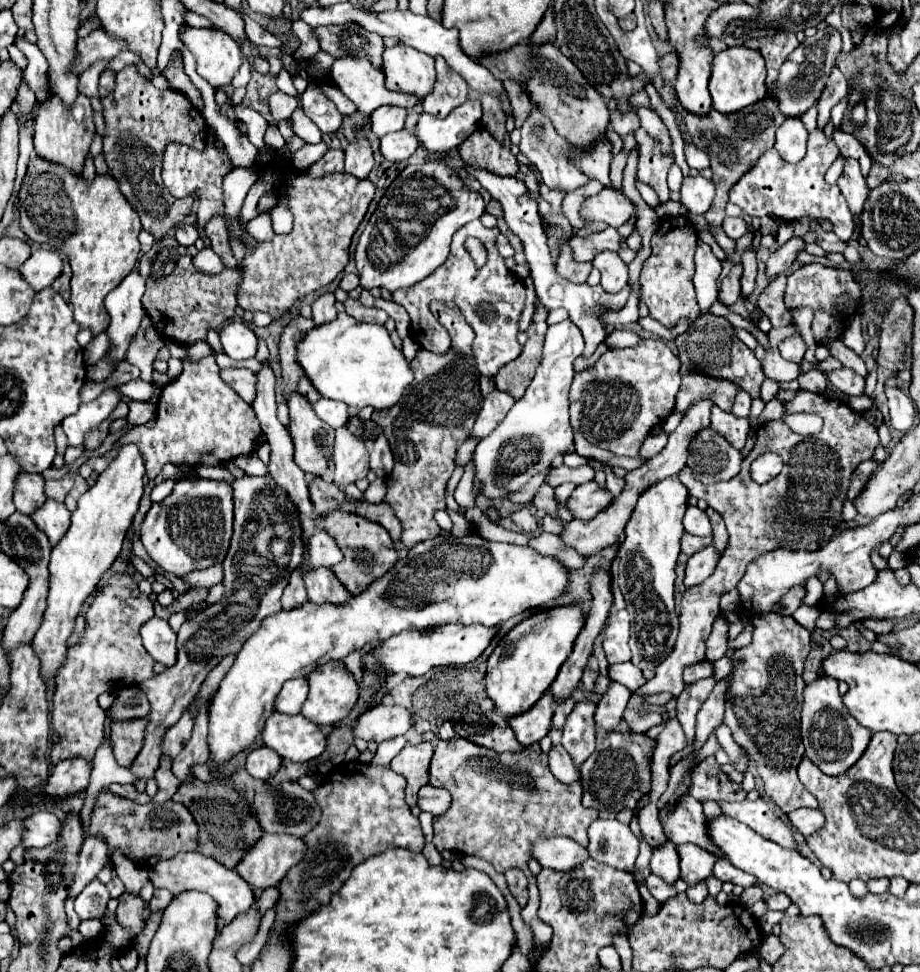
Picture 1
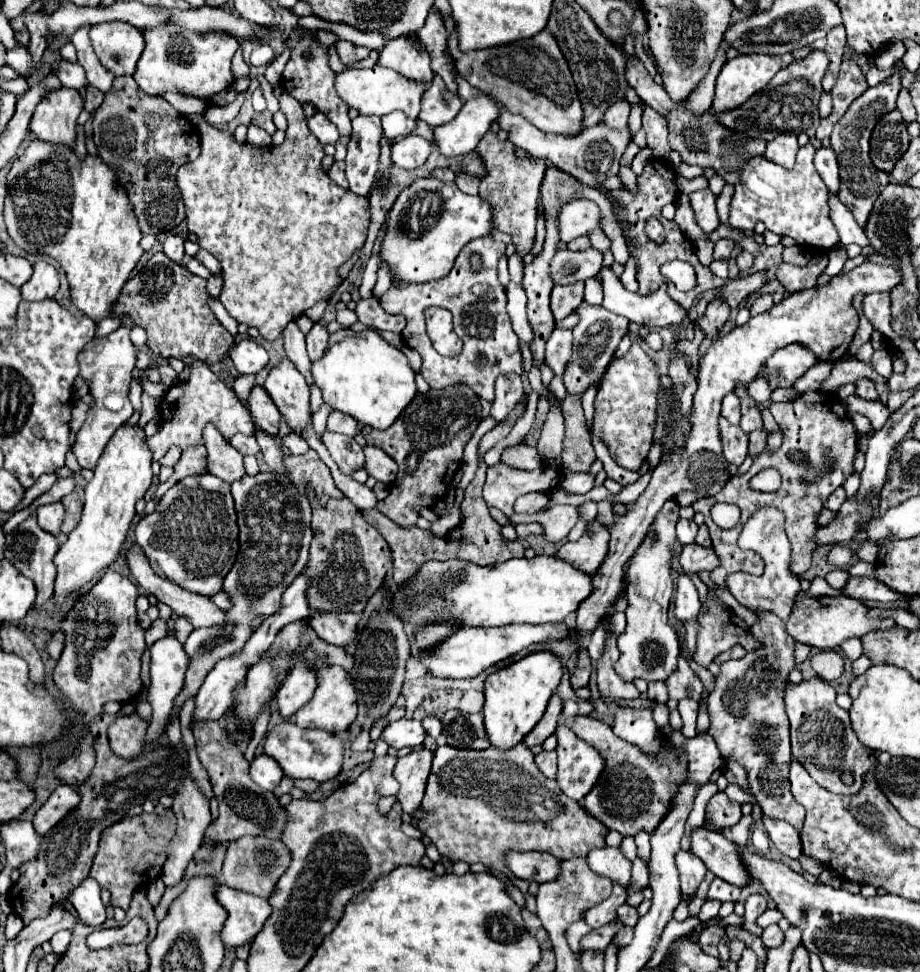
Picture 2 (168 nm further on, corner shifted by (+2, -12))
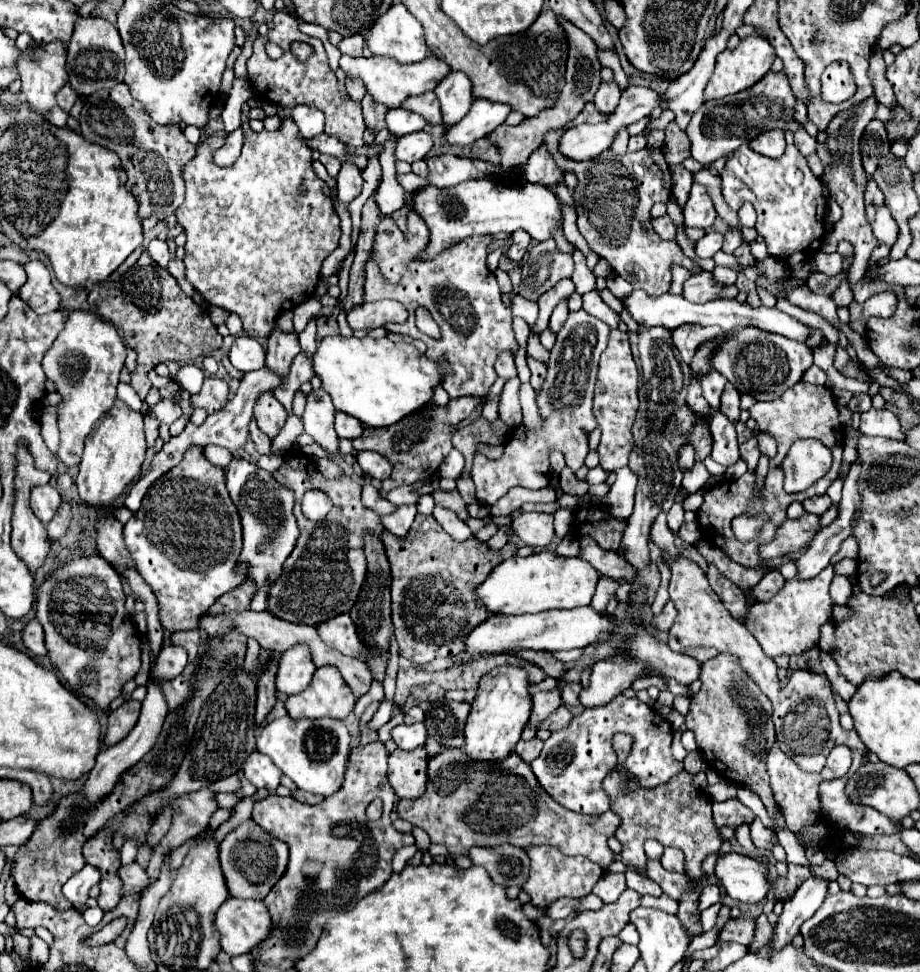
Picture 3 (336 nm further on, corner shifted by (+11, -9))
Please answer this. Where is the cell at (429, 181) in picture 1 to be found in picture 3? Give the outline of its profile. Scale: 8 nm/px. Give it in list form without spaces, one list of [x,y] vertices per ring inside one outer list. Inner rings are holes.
[[[468,180],[452,188],[424,188],[414,196],[414,210],[426,220],[430,228],[430,244],[422,258],[434,258],[438,252],[464,240],[468,236],[484,236],[484,234],[500,234],[522,228],[530,234],[532,240],[542,242],[548,240],[550,228],[554,224],[562,224],[560,202],[556,194],[540,184],[516,182],[504,184],[494,180]]]

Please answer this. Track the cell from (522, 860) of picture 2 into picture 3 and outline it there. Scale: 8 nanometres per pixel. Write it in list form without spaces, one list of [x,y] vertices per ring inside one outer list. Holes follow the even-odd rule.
[[[500,844],[494,848],[470,848],[468,858],[472,858],[474,866],[484,866],[492,882],[504,888],[524,884],[530,870],[530,858],[526,852],[510,844]]]

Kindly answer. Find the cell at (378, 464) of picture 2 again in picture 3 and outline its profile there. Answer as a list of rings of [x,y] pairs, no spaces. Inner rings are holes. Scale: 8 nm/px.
[[[358,452],[358,464],[364,472],[368,472],[376,480],[386,480],[392,474],[392,464],[378,452]]]

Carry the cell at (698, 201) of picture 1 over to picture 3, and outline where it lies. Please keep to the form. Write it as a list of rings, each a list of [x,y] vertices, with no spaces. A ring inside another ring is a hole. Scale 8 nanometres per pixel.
[[[692,184],[692,190],[690,190],[690,198],[684,206],[684,218],[686,218],[686,226],[692,226],[692,228],[704,228],[704,230],[710,230],[714,218],[716,218],[716,210],[714,210],[714,204],[706,192],[704,186],[700,184]]]

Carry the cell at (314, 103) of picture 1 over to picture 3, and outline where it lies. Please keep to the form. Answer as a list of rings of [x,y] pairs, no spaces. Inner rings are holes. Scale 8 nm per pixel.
[[[298,104],[292,110],[290,120],[298,126],[298,132],[304,138],[314,138],[314,136],[318,136],[318,134],[324,132],[324,114],[320,110],[316,110],[316,108]]]

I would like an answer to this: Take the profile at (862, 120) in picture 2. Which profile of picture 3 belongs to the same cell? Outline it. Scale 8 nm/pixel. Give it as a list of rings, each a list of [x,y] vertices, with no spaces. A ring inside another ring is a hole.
[[[872,96],[870,100],[866,100],[866,104],[856,104],[854,108],[838,114],[826,134],[828,134],[828,146],[830,146],[830,152],[834,156],[834,164],[830,168],[830,176],[822,178],[824,186],[826,186],[826,192],[832,200],[838,202],[838,206],[842,208],[842,218],[836,222],[834,226],[834,232],[828,236],[828,240],[824,240],[822,244],[822,250],[824,252],[836,252],[836,246],[840,240],[848,240],[852,246],[854,246],[854,260],[852,260],[852,268],[850,268],[850,284],[854,284],[856,280],[860,280],[864,276],[864,266],[868,266],[868,260],[870,260],[870,254],[872,254],[872,248],[876,246],[876,240],[874,240],[874,234],[872,234],[872,228],[866,220],[866,212],[864,212],[864,186],[866,186],[866,172],[862,168],[862,160],[860,160],[860,136],[866,128],[866,124],[874,118],[874,112],[878,108],[878,102],[876,98]]]

